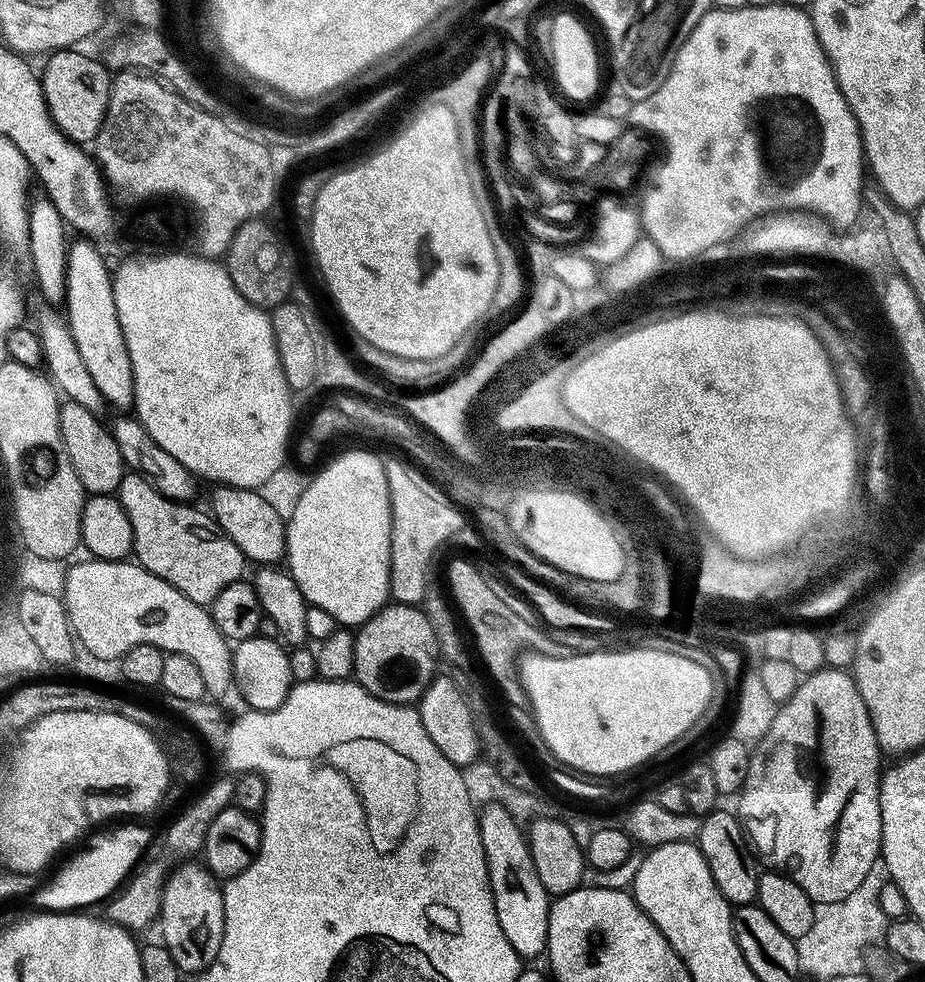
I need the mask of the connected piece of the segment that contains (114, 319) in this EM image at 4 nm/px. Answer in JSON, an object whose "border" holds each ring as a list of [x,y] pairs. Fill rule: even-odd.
{"border":[[[76,238],[68,245],[66,266],[66,294],[63,307],[68,308],[66,319],[75,346],[82,356],[87,373],[101,392],[109,409],[128,410],[135,405],[134,370],[130,362],[130,350],[126,350],[126,338],[122,338],[122,326],[118,322],[118,310],[114,306],[112,276],[104,265],[97,245],[88,238]]]}

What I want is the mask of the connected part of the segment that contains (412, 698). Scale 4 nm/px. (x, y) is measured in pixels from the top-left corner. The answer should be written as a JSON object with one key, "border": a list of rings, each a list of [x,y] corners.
{"border":[[[389,602],[380,611],[375,612],[367,622],[355,629],[354,635],[354,679],[370,694],[382,698],[391,704],[415,705],[431,682],[438,675],[436,663],[441,663],[440,644],[436,627],[427,616],[423,607],[414,604]]]}

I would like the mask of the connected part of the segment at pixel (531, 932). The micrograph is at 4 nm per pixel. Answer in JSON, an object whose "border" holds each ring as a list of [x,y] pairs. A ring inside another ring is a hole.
{"border":[[[497,803],[483,805],[479,809],[478,819],[498,926],[502,926],[502,934],[506,934],[522,958],[543,957],[548,946],[550,897],[546,886],[542,886],[538,879],[538,870],[534,870],[525,829],[520,822],[514,820],[510,811]]]}

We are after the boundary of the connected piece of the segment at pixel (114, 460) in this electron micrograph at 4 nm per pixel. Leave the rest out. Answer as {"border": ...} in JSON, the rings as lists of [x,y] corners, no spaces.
{"border":[[[65,399],[60,406],[58,426],[62,434],[62,442],[66,454],[70,458],[70,466],[74,466],[74,474],[78,474],[78,482],[82,482],[85,493],[93,496],[111,496],[120,488],[122,478],[126,475],[126,467],[118,443],[112,437],[111,429],[103,424],[104,420],[80,406],[78,402]]]}

